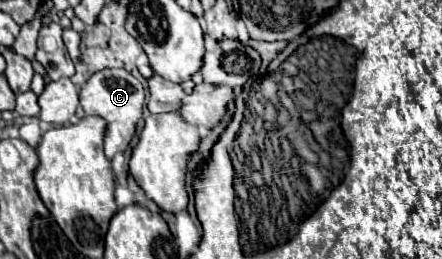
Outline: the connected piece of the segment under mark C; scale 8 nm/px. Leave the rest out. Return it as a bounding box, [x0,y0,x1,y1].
[80,68,144,160]

